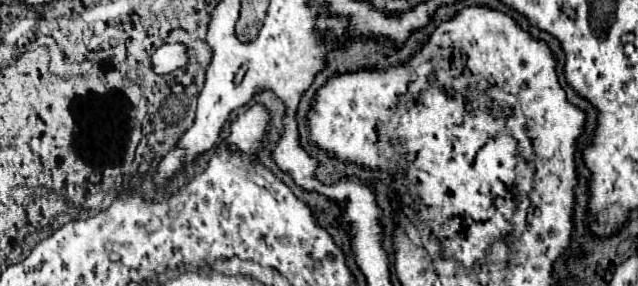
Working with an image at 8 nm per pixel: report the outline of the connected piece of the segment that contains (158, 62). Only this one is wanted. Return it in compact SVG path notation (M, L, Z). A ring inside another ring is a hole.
M162 44L152 56L152 64L156 74L168 74L186 64L186 48L182 44Z

